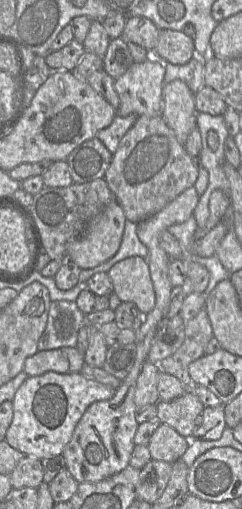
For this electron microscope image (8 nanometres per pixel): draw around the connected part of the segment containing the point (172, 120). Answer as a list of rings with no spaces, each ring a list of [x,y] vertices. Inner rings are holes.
[[[175,80],[163,86],[162,98],[162,117],[178,142],[185,145],[189,135],[198,128],[195,94],[186,83]]]

